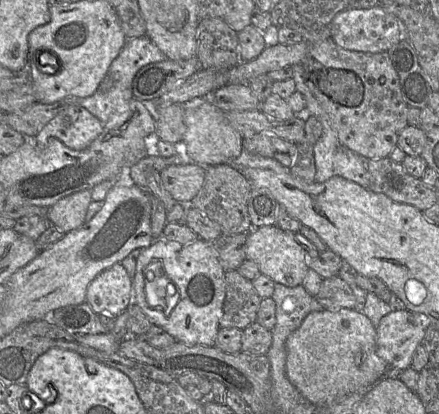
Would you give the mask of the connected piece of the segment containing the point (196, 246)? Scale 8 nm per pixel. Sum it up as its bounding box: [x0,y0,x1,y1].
[132,238,226,346]

